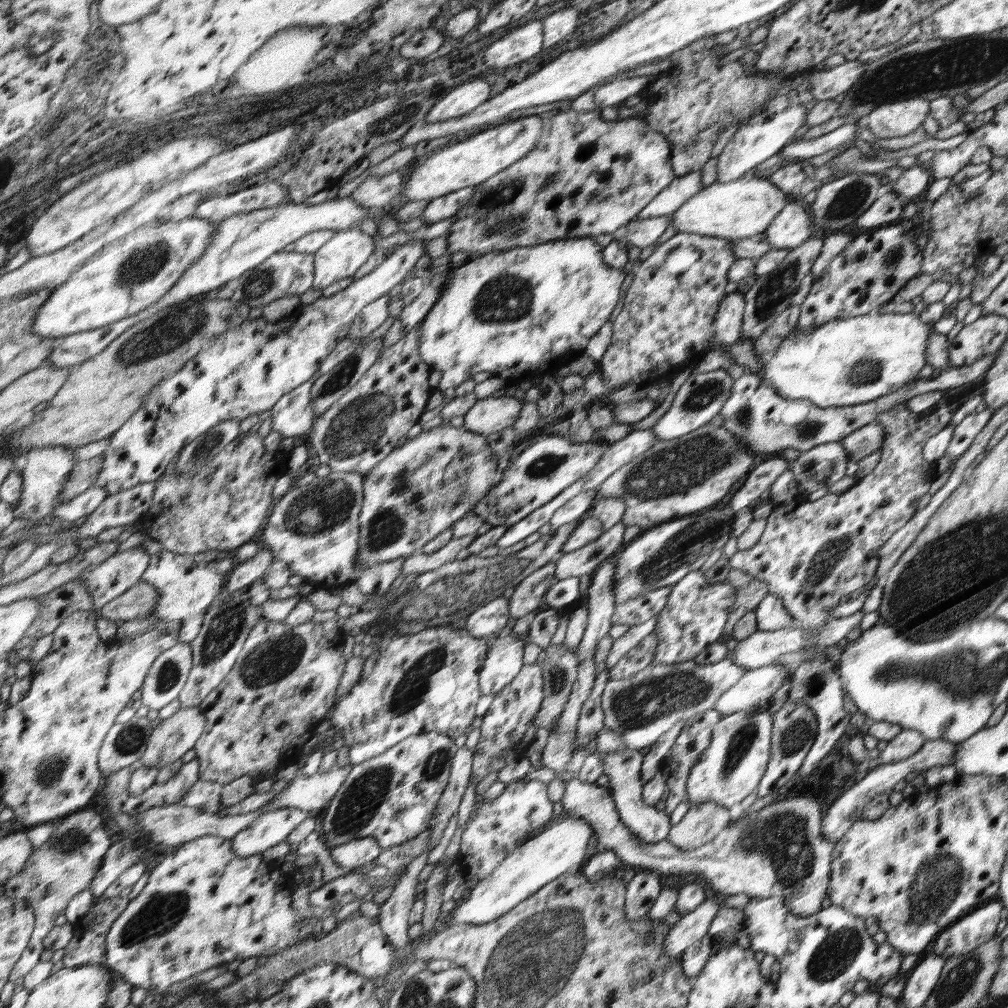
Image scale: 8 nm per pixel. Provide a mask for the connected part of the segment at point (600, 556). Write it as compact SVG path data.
M622 521L617 522L612 528L604 531L596 540L586 546L566 552L556 560L556 579L564 580L570 576L584 576L593 573L605 558L612 556L624 546L622 536L626 526Z

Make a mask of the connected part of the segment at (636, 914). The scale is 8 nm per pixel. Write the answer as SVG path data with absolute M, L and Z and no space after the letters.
M637 869L628 888L625 906L626 919L636 921L652 908L660 894L662 884L656 872Z

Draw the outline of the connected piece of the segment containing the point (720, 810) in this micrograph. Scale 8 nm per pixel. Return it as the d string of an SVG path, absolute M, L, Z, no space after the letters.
M714 801L692 805L681 822L672 825L666 840L681 850L695 850L711 842L730 820L729 808Z

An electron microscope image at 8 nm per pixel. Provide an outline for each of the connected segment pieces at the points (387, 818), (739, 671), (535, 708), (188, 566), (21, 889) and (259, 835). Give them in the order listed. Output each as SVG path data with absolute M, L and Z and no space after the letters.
M431 731L410 736L386 753L353 765L345 782L322 814L328 849L351 841L376 837L384 850L418 837L433 818L437 803L449 783L450 762L456 752L452 737Z
M694 659L680 663L650 663L635 675L609 679L602 692L603 725L614 732L625 749L646 751L661 739L674 724L713 709L722 694L730 690L748 668L730 659L716 664L698 665Z
M538 663L524 665L512 682L494 695L480 727L482 736L473 752L471 782L479 783L490 772L500 771L508 764L526 757L539 730L539 726L535 726L535 717L542 707L542 700L544 700L544 679L543 670Z
M165 548L159 553L153 553L151 565L141 580L156 586L161 594L152 618L156 616L162 624L171 620L182 620L184 625L179 632L180 641L194 642L202 632L211 606L217 596L222 594L222 590L228 584L228 578L238 566L236 554L238 551L209 551L202 555L180 555Z
M94 809L76 811L66 816L56 828L52 840L38 849L25 870L5 885L6 896L30 905L37 913L37 927L30 948L22 955L10 981L20 983L36 968L42 961L44 950L47 949L46 937L57 927L56 920L66 914L70 903L78 894L92 886L96 875L105 864L108 852L114 846L114 836L110 836L108 832L108 829L102 826L100 814Z
M299 808L264 811L246 830L234 837L233 850L238 857L249 858L287 841L287 836L311 814Z

